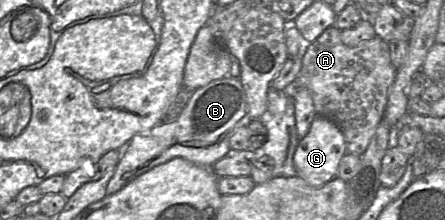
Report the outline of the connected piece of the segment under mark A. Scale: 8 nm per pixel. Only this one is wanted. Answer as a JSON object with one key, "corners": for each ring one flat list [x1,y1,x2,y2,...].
{"corners":[[331,26,313,42,307,43,301,68,293,86,304,87,310,91,316,114,329,118,340,128,347,153,361,156,383,120,388,93,394,83,397,69,391,62,389,42,375,36,357,46,349,47,341,41,340,35,341,30]]}

